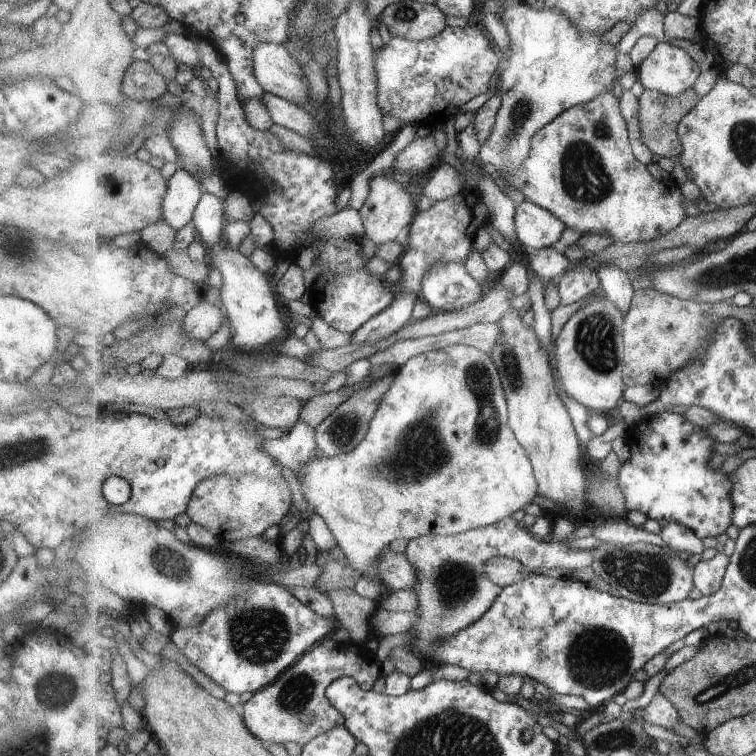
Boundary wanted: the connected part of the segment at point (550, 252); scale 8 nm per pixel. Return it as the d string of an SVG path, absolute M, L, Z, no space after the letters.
M553 247L538 250L529 256L529 265L544 283L557 281L572 266L571 260Z

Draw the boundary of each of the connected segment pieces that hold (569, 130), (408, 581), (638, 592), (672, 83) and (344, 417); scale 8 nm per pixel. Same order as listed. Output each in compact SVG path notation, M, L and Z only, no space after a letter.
M611 90L571 107L544 126L534 136L530 156L524 165L515 171L508 170L507 174L525 199L554 212L568 228L582 234L609 232L613 243L655 240L686 221L692 210L676 183L657 180L649 167L635 158L627 120L621 114L619 98Z
M386 546L378 560L378 578L392 591L409 590L418 583L418 572L405 553L393 552L389 546Z
M600 542L593 550L595 555L592 568L599 578L618 590L621 597L650 605L664 605L687 599L694 585L694 568L686 560L679 558L671 548L656 547L649 543L639 543L620 547Z
M660 41L657 48L637 66L636 76L643 88L676 97L695 86L701 68L683 48Z
M395 372L386 374L383 378L373 381L370 385L363 385L357 389L341 406L326 418L316 429L316 439L319 453L322 456L334 457L350 453L362 444L363 439L370 432L371 421L382 404L383 397L391 390L396 381Z

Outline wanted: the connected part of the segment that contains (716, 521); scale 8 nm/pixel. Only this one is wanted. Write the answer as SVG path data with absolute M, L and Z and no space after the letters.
M665 411L654 417L643 415L638 423L635 423L626 429L623 438L629 445L631 454L629 460L621 467L618 476L618 483L626 498L627 511L639 510L648 518L657 520L661 527L667 526L671 523L682 524L689 530L692 530L701 540L703 540L703 538L709 538L709 536L717 538L718 536L721 536L721 534L725 534L725 532L727 532L727 528L729 528L731 524L734 524L735 505L730 491L734 488L735 481L729 473L723 474L723 472L720 472L719 469L717 470L715 468L711 468L711 464L709 464L709 462L711 462L711 457L713 456L713 448L715 448L716 440L710 435L710 432L705 427L691 422L683 413L678 414L671 411Z

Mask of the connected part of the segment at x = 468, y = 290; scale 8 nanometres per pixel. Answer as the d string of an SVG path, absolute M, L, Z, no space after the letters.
M438 262L423 279L421 299L436 312L460 311L483 300L486 290L462 262Z

